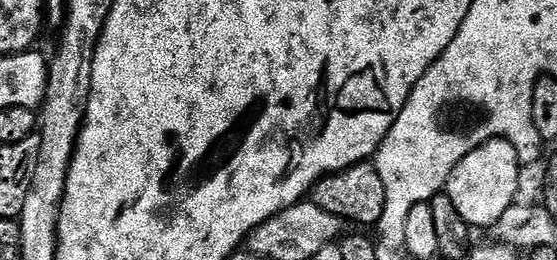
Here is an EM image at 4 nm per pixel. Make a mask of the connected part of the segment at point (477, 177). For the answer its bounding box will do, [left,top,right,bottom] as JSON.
[445,139,521,229]

